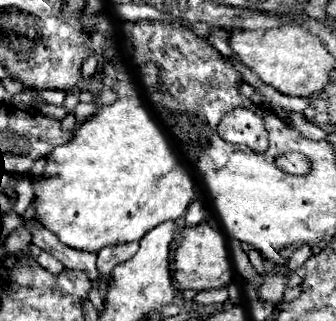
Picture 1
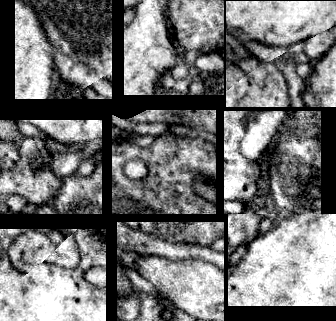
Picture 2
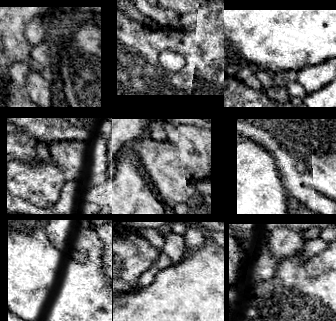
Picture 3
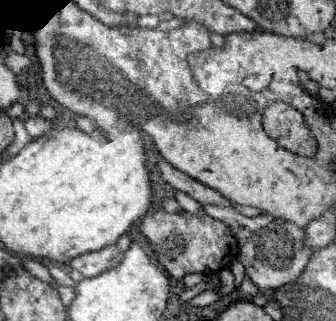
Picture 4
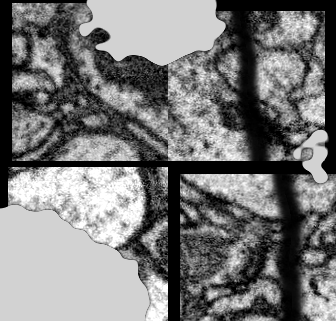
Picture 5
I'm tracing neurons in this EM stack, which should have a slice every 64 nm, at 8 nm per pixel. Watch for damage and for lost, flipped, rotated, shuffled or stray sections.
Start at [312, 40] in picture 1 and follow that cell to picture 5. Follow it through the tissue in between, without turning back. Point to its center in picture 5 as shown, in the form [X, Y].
[272, 75]

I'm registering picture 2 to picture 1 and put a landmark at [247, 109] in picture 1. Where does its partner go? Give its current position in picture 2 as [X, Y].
[41, 235]

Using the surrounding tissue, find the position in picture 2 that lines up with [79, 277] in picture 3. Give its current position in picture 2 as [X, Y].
[92, 297]

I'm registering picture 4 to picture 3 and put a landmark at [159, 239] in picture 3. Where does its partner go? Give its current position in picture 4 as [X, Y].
[19, 115]

